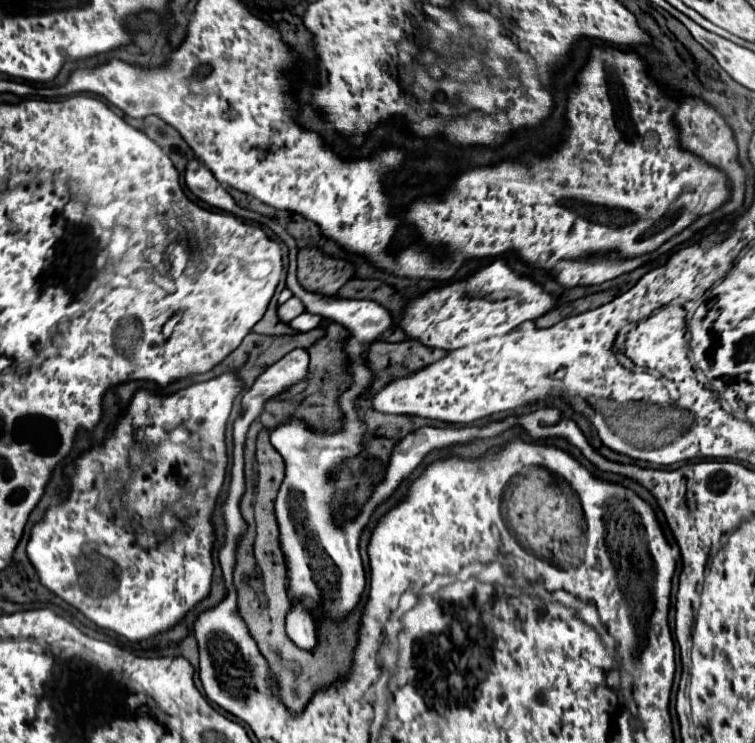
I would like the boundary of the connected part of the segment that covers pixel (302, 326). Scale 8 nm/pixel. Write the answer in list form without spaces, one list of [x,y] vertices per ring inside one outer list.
[[[302,313],[302,315],[298,315],[296,319],[292,319],[290,325],[292,325],[296,331],[312,331],[312,329],[318,325],[320,319],[322,319],[322,317],[318,317],[318,315]]]

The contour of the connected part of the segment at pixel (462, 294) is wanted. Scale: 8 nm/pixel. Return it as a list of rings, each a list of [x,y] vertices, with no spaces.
[[[496,259],[494,263],[480,267],[468,281],[452,281],[448,287],[440,287],[428,295],[412,299],[400,327],[408,337],[416,337],[428,347],[452,351],[478,343],[486,337],[506,335],[522,321],[536,321],[554,307],[554,303],[556,299],[544,293],[530,277],[514,273],[504,259]]]

